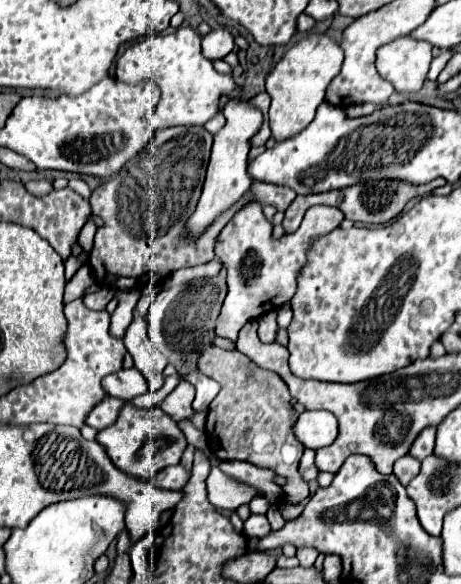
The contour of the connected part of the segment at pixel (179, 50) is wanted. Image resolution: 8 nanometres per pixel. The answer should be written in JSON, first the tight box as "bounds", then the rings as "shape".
{"bounds":[117,27,241,133],"shape":[[[179,27],[169,35],[153,35],[131,45],[117,59],[117,79],[127,85],[155,81],[161,89],[161,101],[155,111],[145,115],[147,129],[157,133],[177,125],[205,125],[219,113],[219,99],[227,95],[231,101],[241,99],[241,87],[231,75],[221,75],[213,69],[213,63],[203,57],[201,37],[191,27]]]}

